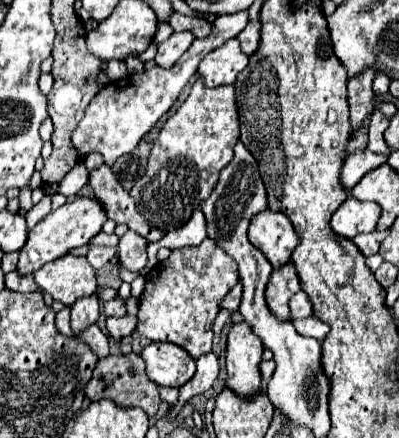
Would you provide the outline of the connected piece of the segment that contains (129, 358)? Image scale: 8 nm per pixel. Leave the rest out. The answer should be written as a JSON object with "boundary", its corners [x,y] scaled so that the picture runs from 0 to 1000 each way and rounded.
{"boundary":[[[336,804],[331,808],[301,808],[301,813],[276,808],[266,817],[251,817],[241,840],[236,840],[236,858],[216,877],[211,895],[231,918],[241,918],[241,913],[281,913],[301,932],[346,927],[371,950],[386,950],[396,927],[401,927],[396,881],[381,868],[371,868],[371,858],[361,849],[361,822],[351,817],[351,808],[336,808]]]}

